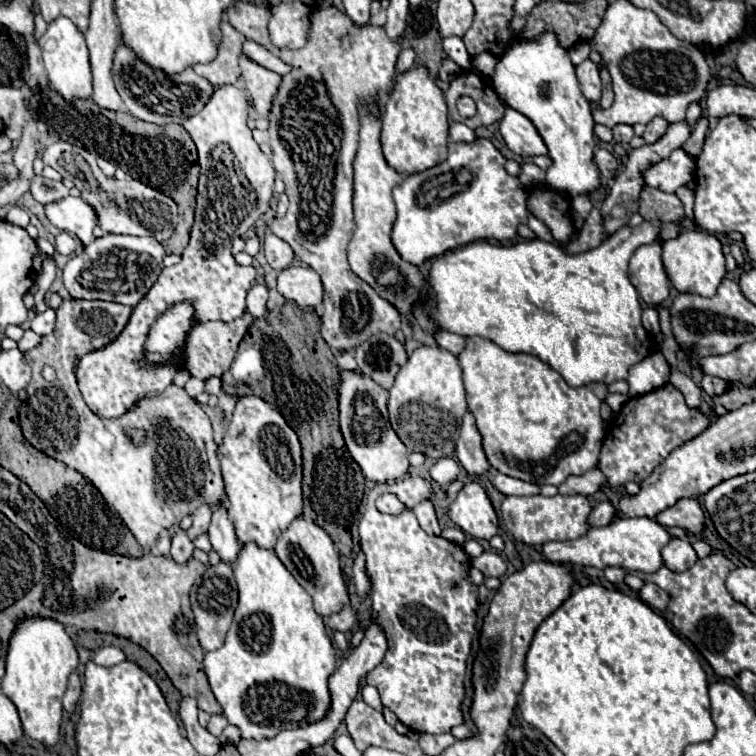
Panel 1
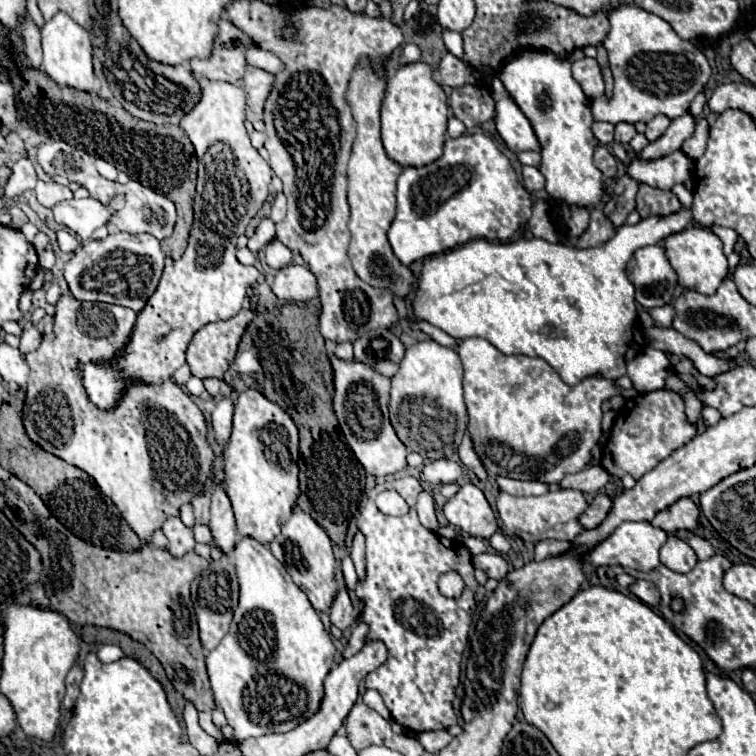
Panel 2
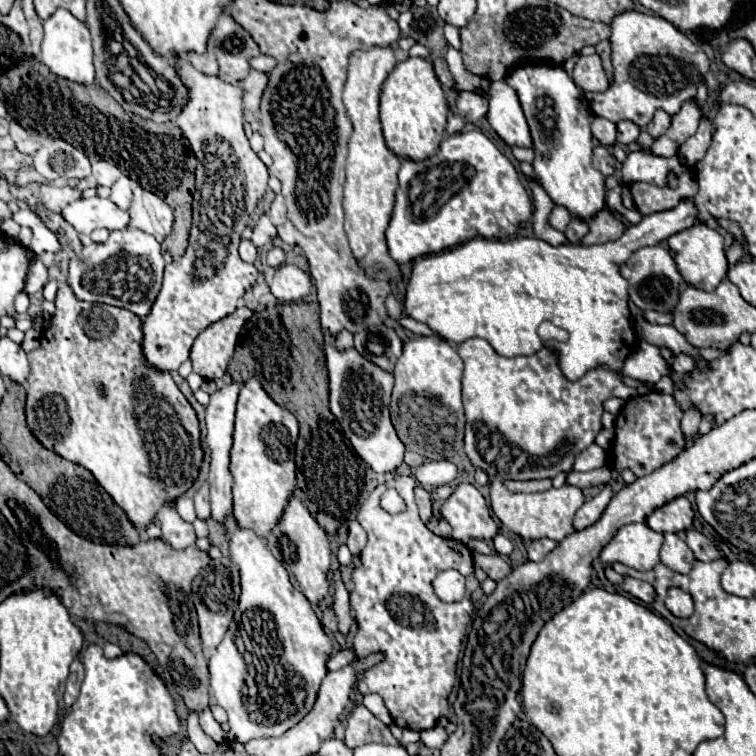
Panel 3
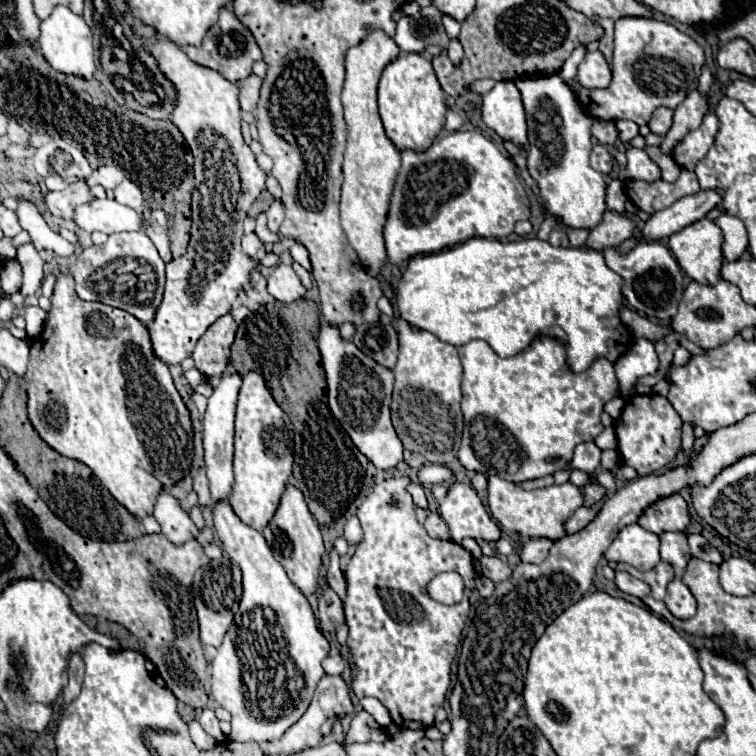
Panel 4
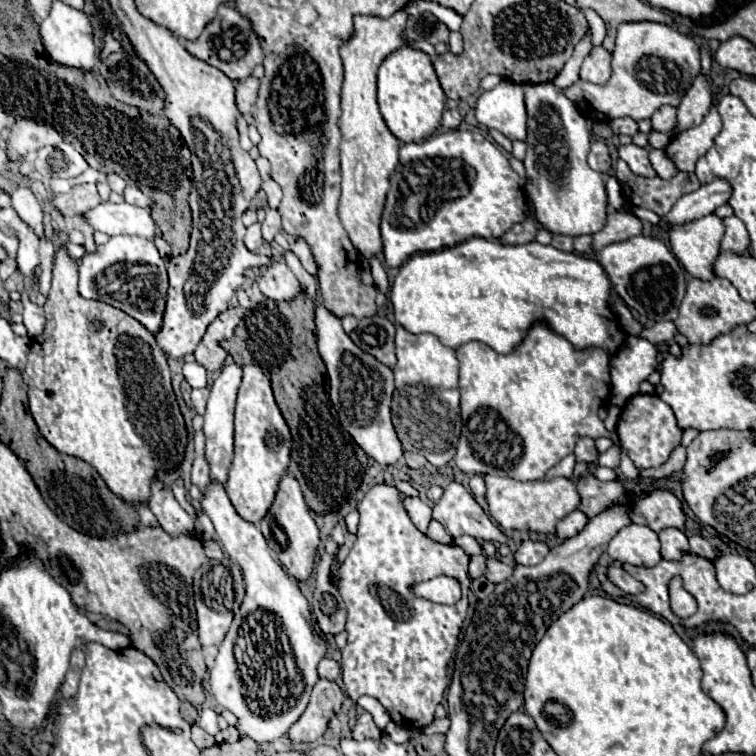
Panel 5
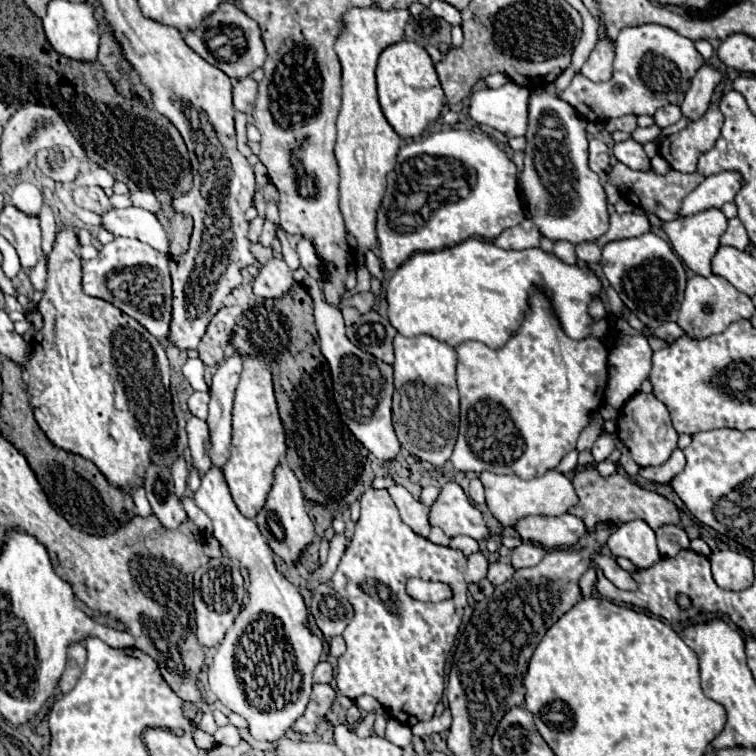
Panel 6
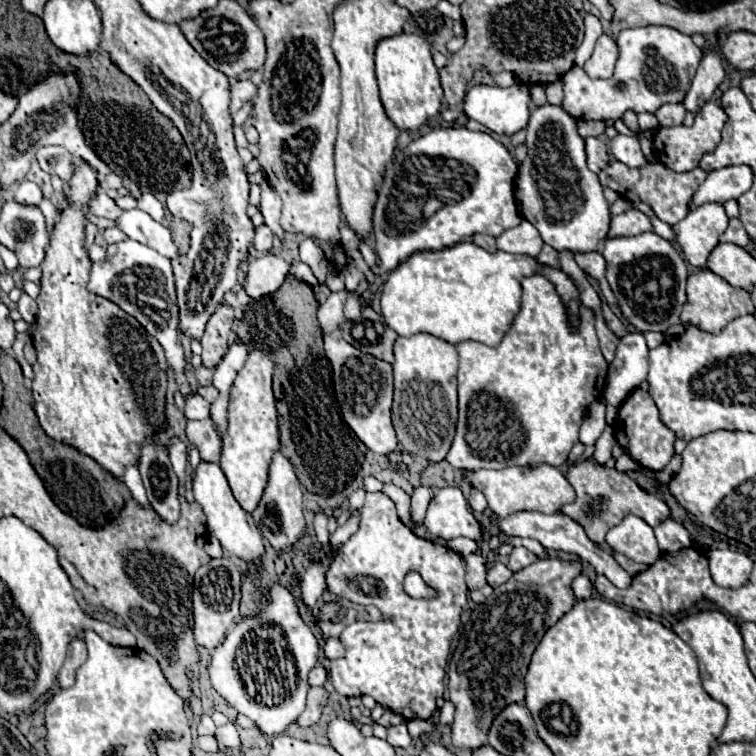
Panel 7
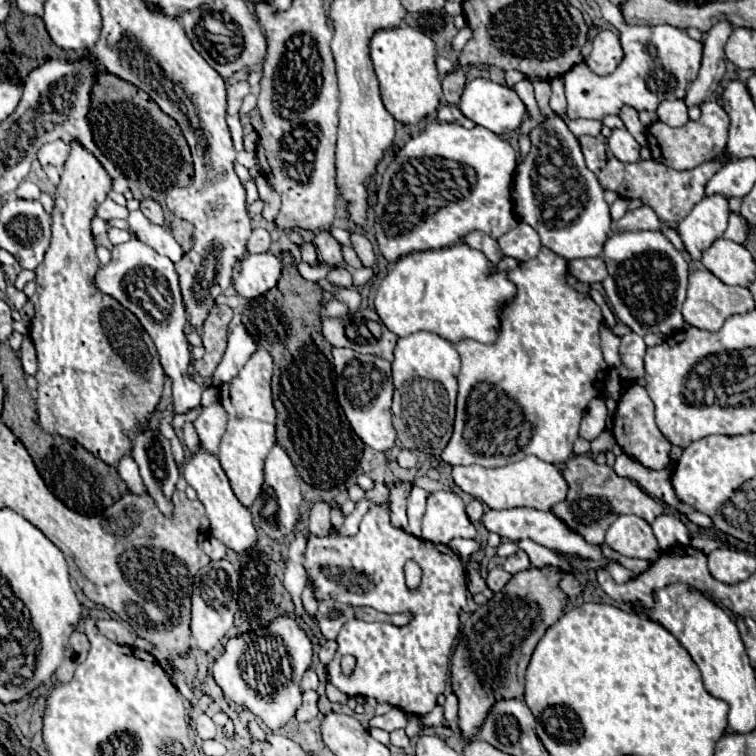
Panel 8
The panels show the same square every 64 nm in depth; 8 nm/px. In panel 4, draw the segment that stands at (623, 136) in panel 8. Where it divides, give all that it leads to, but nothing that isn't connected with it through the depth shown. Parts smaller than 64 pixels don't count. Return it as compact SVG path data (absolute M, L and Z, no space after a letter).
M628 148L626 158L628 158L628 166L626 166L626 170L622 170L620 180L634 178L634 180L652 182L652 180L660 178L660 168L648 158L648 154L644 150Z

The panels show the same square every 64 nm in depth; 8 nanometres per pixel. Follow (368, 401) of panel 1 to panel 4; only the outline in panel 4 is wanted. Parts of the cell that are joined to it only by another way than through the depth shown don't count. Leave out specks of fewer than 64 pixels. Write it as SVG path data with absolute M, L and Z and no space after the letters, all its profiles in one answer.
M322 320L318 348L328 376L328 406L342 428L348 432L356 448L382 470L394 468L402 460L402 444L390 422L390 398L394 386L392 370L380 366L370 356L362 354L350 340L340 336L338 326Z

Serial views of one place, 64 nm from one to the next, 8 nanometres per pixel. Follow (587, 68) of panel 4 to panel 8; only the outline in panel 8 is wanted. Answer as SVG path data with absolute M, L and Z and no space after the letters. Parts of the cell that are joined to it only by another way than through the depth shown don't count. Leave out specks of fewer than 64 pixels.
M600 30L592 42L592 52L586 58L586 64L600 76L612 74L622 62L624 52L620 46L620 38L612 30Z

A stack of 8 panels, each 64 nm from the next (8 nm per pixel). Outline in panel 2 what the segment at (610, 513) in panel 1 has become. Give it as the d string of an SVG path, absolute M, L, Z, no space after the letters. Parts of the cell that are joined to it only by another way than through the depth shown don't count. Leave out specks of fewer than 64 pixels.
M598 494L598 496L588 504L586 512L578 518L580 524L582 524L584 528L596 528L596 526L606 518L610 506L612 506L612 500L610 500L606 494Z

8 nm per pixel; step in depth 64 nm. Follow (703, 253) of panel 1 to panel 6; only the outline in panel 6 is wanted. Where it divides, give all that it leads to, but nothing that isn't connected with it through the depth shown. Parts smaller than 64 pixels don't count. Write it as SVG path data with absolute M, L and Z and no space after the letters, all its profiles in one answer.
M708 208L708 210L702 210L694 216L684 216L680 220L672 220L672 222L662 221L662 224L668 238L670 238L670 244L672 244L674 252L682 258L682 262L690 270L694 270L696 274L710 276L712 274L710 260L716 254L716 250L720 246L720 236L726 232L726 226L728 226L728 218L722 214L722 210Z

